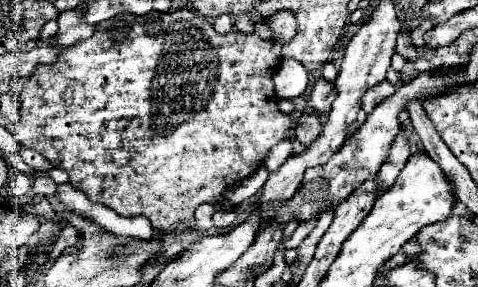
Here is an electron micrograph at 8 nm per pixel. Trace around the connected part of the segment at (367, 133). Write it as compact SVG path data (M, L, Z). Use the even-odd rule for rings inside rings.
M421 73L415 79L407 81L403 87L399 87L395 91L393 97L385 99L381 105L375 107L375 111L369 113L367 121L361 125L361 129L325 163L319 167L311 167L305 171L303 183L297 189L295 197L277 205L277 217L275 221L279 225L287 225L289 221L307 221L313 215L319 215L321 211L325 211L331 205L339 205L341 201L345 201L365 179L371 179L379 173L379 167L383 165L383 161L387 159L389 147L395 139L395 135L401 129L401 123L397 119L399 111L407 107L409 101L423 101L425 97L431 95L439 95L439 91L445 89L445 81L447 81L447 73L445 75L431 75L431 73Z

